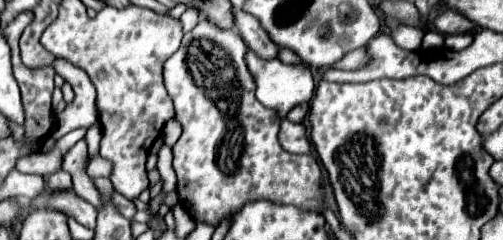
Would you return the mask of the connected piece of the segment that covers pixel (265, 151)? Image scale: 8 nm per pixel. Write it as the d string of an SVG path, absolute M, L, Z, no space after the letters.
M200 16L192 32L182 38L180 50L164 64L164 84L174 100L176 120L182 124L182 136L174 144L174 172L178 176L178 196L194 220L220 224L224 214L236 214L248 200L272 200L278 204L296 204L298 208L318 210L322 200L320 166L314 156L296 156L286 152L278 142L280 116L272 108L258 104L254 96L254 78L246 62L246 44L242 36L230 28L218 28Z

